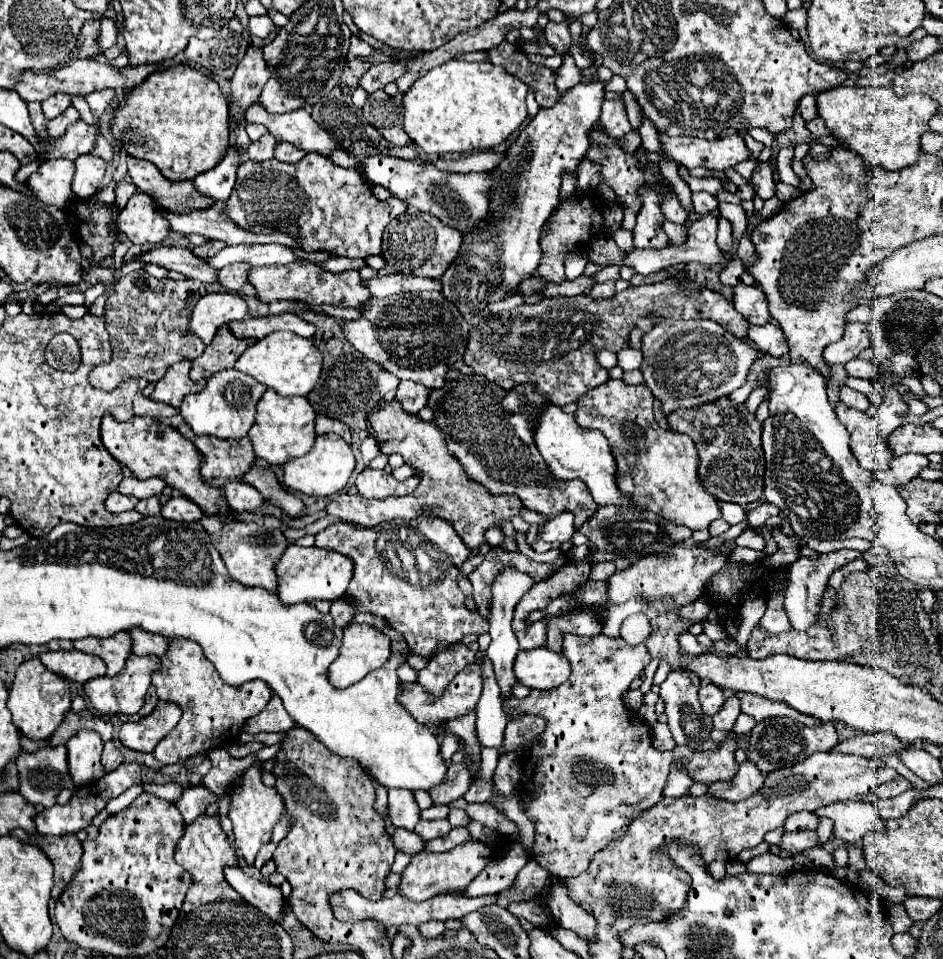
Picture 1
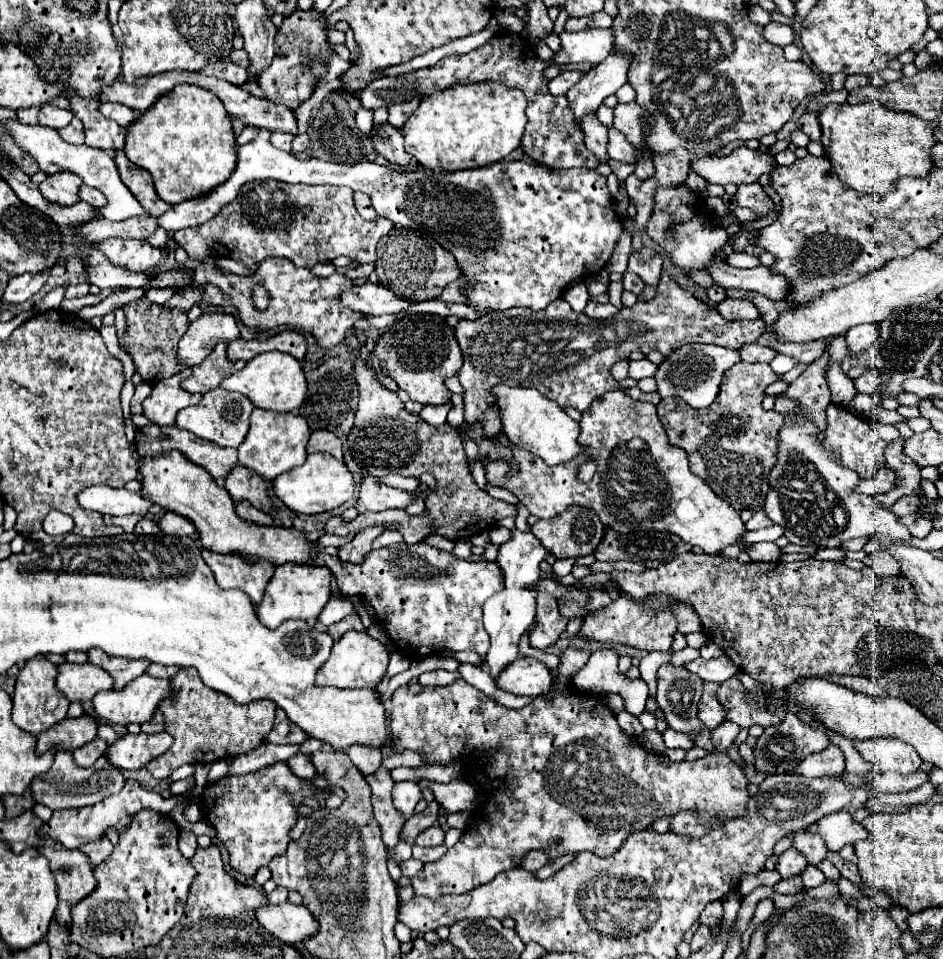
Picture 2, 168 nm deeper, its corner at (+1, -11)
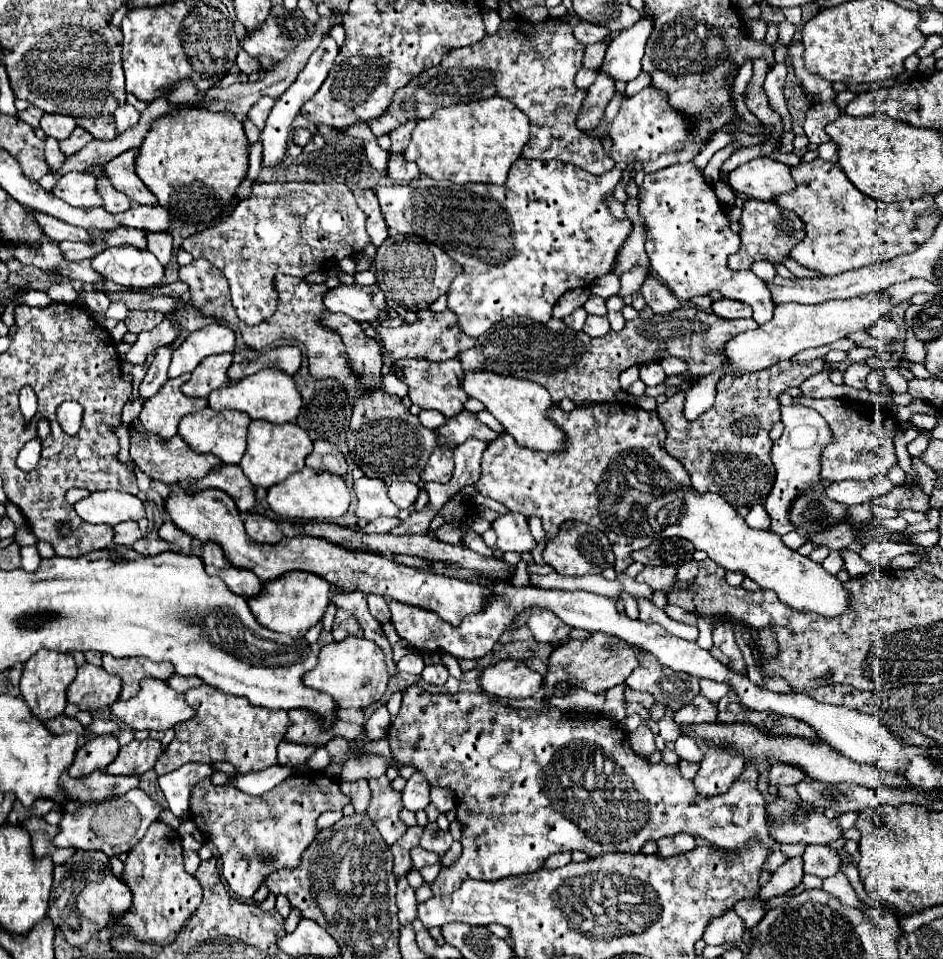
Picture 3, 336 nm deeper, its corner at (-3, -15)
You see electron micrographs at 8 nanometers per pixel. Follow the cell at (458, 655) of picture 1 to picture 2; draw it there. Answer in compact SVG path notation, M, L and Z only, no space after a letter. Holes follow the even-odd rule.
M435 669L419 675L419 685L421 687L439 687L439 685L451 685L459 679L459 671L445 671L445 669Z

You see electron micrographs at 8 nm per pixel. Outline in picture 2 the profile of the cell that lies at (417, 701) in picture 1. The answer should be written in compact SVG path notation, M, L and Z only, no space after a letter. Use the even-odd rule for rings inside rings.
M567 647L561 655L561 665L555 671L557 675L551 691L535 697L519 711L495 703L465 679L459 679L449 687L403 685L393 693L389 703L389 729L397 735L393 751L423 751L427 763L449 763L461 757L465 773L489 795L487 805L481 805L473 813L471 825L467 825L463 837L445 853L445 857L435 863L425 863L411 879L415 895L439 899L443 895L471 891L489 883L497 873L517 867L525 851L531 849L547 853L549 865L563 855L577 855L579 851L609 857L633 831L649 827L663 815L677 815L683 809L699 809L705 823L709 821L709 829L719 827L725 819L745 813L749 801L747 779L743 769L733 763L727 753L709 753L697 761L673 763L667 755L655 755L643 749L633 735L627 735L619 727L617 715L613 715L599 695L579 691L573 685L573 675L587 665L589 657L591 653L587 651Z

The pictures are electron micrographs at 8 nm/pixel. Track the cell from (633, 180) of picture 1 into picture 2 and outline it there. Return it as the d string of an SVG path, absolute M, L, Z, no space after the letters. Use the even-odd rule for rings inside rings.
M591 113L591 115L585 115L583 117L581 129L585 133L585 145L587 145L587 149L591 153L595 153L599 161L607 163L609 161L609 155L607 155L607 141L609 141L607 139L607 127L603 127L597 121L595 113Z

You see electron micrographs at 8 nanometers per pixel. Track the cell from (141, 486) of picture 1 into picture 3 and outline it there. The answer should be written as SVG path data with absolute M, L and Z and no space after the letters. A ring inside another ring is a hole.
M101 491L77 501L77 515L87 523L117 525L123 521L139 521L145 517L143 501L135 495L121 491Z

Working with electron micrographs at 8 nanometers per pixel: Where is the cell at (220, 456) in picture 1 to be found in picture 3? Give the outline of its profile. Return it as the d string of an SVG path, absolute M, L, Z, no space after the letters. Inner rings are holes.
M139 421L131 423L129 431L131 431L131 459L151 479L159 479L159 481L165 481L171 485L187 483L189 479L207 475L213 467L223 465L223 463L217 463L217 459L213 459L213 455L193 455L193 451L189 451L185 447L185 441L181 439L181 435L175 435L173 439L169 439L169 443L165 443L165 439L159 439L159 435L145 431L145 427Z

